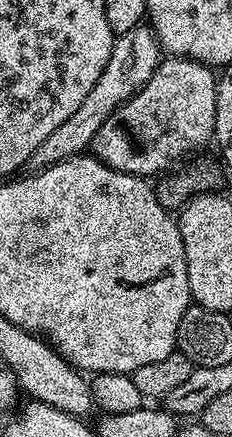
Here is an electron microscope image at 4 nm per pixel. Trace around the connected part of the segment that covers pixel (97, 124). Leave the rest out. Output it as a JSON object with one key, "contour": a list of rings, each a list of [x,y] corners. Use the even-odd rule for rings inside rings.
{"contour":[[[140,25],[129,29],[129,33],[118,36],[111,50],[109,65],[105,65],[101,77],[97,77],[97,85],[89,89],[81,106],[63,124],[57,125],[57,129],[53,129],[53,133],[49,133],[49,137],[37,145],[37,149],[33,149],[27,167],[32,172],[37,172],[74,155],[84,154],[90,148],[93,137],[97,137],[97,129],[101,129],[101,125],[105,125],[105,121],[120,105],[134,97],[151,80],[160,62],[159,39],[150,26]]]}

